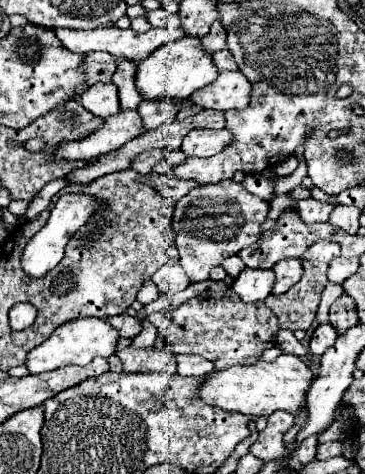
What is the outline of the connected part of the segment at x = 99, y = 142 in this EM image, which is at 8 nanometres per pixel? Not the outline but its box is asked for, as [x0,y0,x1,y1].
[55,111,143,159]

